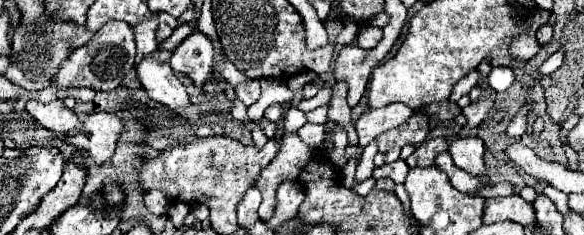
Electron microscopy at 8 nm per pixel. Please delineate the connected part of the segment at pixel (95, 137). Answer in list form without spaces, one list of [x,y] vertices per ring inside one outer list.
[[[94,113],[90,115],[80,131],[74,137],[68,137],[68,143],[88,149],[96,163],[106,163],[114,155],[116,139],[122,133],[122,121],[112,113]]]

